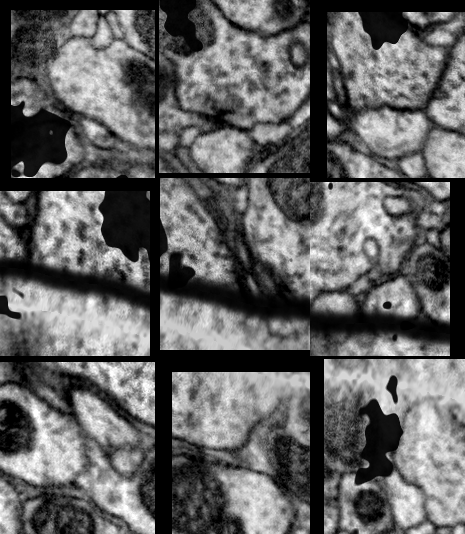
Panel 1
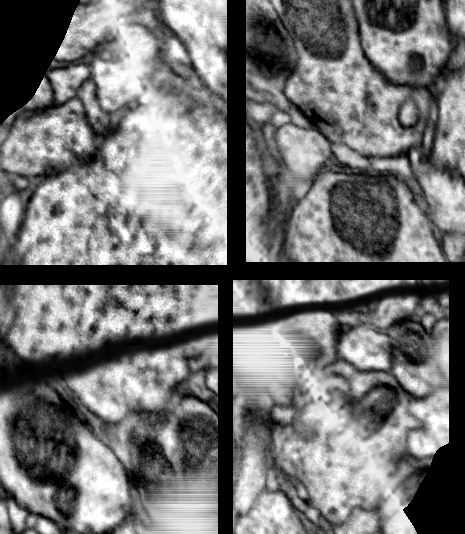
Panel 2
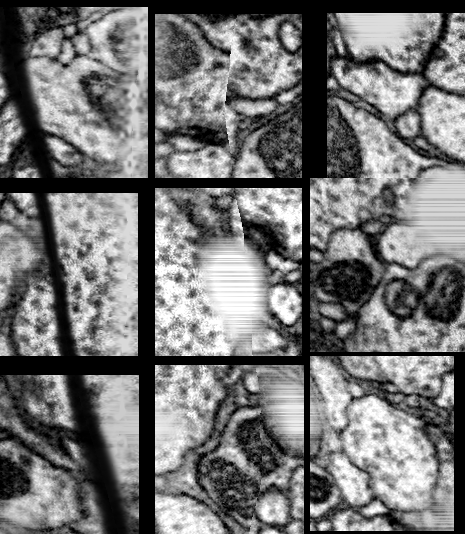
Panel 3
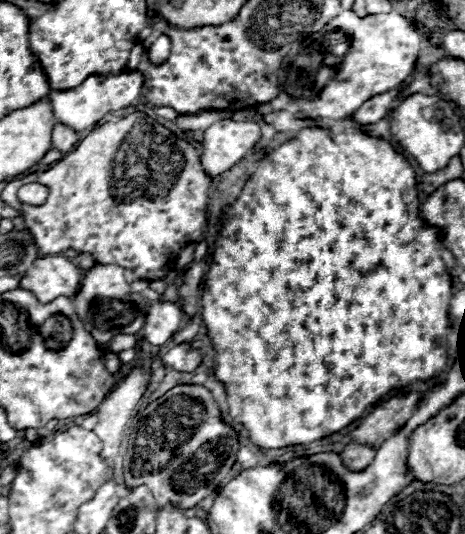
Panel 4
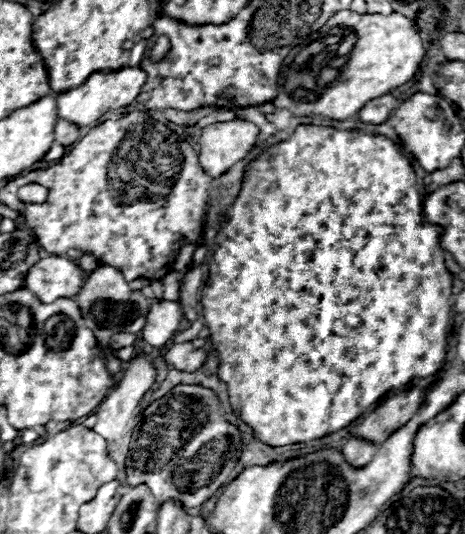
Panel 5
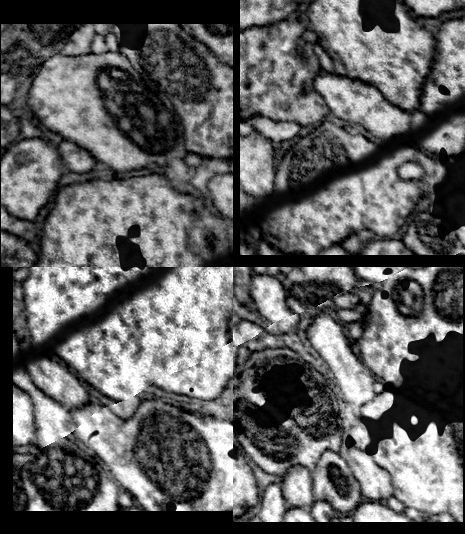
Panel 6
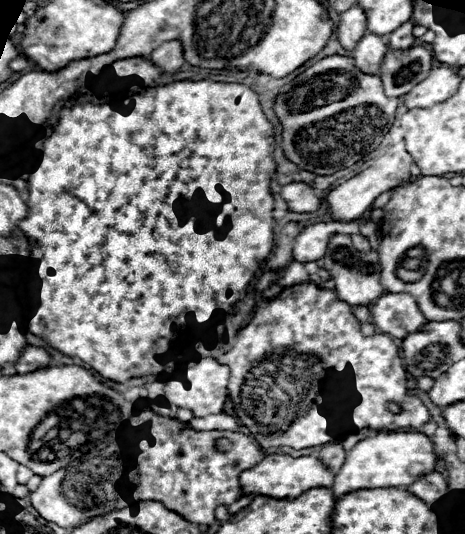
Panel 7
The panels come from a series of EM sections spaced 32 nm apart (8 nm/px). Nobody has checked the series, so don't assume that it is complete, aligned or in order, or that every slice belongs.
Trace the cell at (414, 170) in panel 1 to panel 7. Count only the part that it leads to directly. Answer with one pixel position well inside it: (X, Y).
(332, 456)

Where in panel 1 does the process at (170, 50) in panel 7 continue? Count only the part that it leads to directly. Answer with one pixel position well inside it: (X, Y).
(126, 462)

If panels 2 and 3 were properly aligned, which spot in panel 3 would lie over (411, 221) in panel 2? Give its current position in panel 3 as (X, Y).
(363, 128)

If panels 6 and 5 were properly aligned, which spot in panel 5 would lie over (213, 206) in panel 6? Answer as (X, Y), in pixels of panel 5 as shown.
(251, 150)

